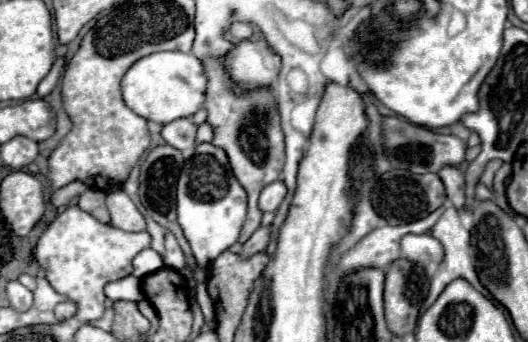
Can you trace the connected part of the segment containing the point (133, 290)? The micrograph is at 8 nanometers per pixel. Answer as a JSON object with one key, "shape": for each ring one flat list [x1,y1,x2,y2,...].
{"shape":[[126,276,116,282,110,282,104,286,104,294,110,296,110,300,130,300,130,302,142,302,146,296,142,292,140,280,136,276]]}

